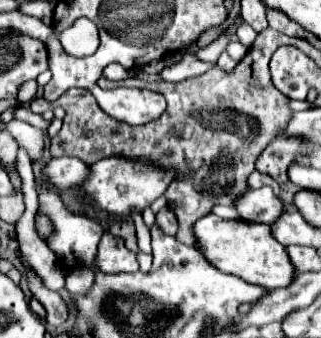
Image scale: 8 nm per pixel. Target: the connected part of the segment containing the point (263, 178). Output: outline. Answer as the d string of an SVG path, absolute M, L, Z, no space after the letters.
M253 171L253 173L249 175L249 179L247 179L247 187L249 187L249 189L261 189L261 187L265 187L265 185L269 185L275 195L279 195L279 183L273 181L271 177L267 177L267 175L259 173L259 171Z

